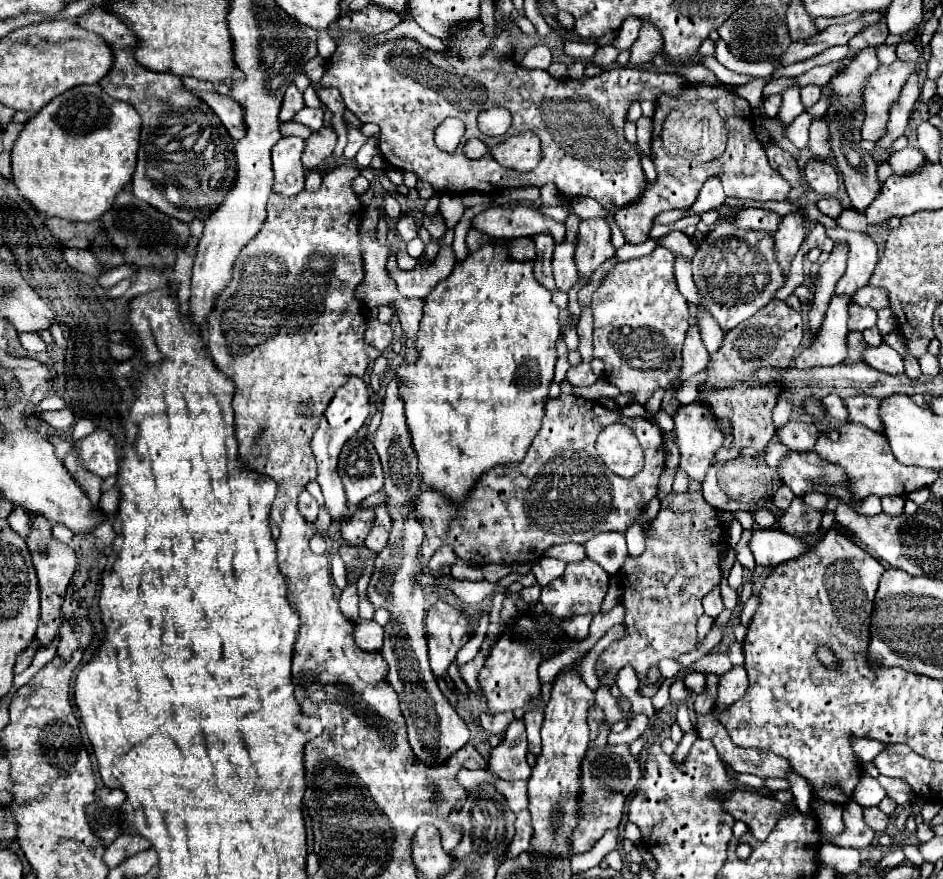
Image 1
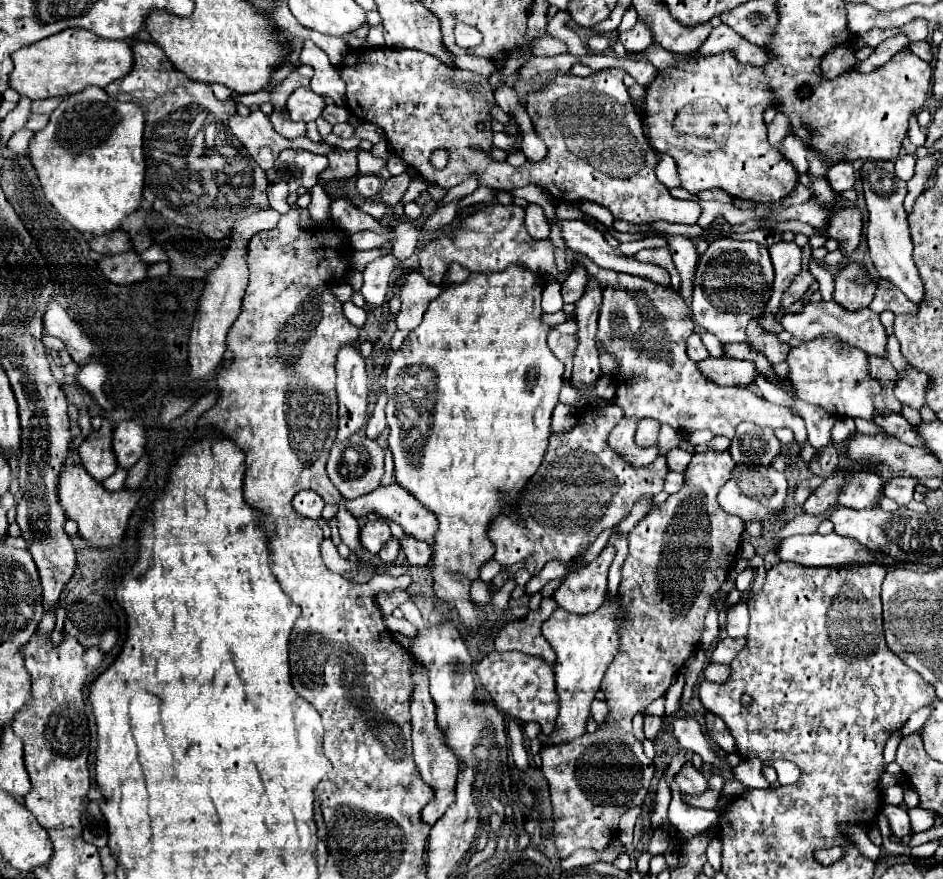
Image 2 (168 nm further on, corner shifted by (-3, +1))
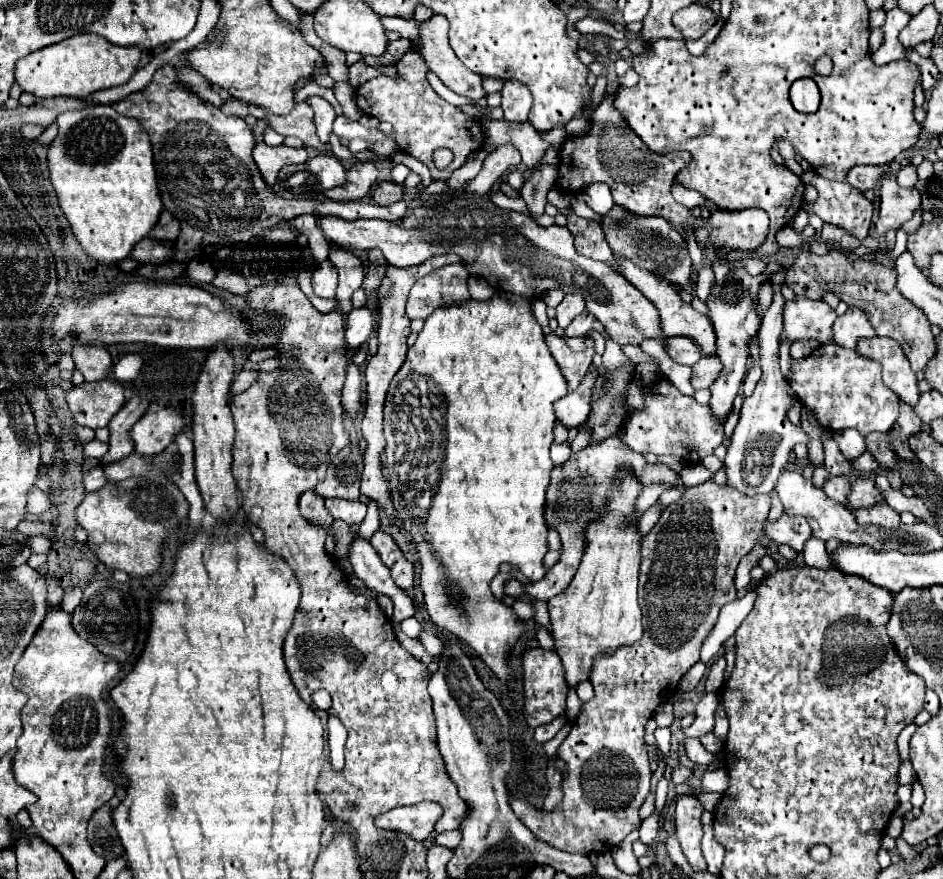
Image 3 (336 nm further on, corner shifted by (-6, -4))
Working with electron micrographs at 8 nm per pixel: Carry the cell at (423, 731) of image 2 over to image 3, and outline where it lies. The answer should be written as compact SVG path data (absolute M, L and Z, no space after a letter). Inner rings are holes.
M416 804L416 806L402 806L378 816L374 822L380 828L392 828L410 834L420 842L428 842L436 832L434 826L442 816L440 804Z

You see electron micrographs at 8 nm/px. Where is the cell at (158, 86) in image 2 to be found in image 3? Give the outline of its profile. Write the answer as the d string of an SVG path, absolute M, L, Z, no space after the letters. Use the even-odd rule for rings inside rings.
M174 64L160 66L152 82L142 92L114 102L112 108L122 116L140 120L142 128L150 136L162 206L174 214L182 228L174 244L176 260L180 262L200 256L206 244L250 242L266 228L306 212L314 216L332 214L342 220L380 218L388 222L396 222L406 214L404 200L392 206L376 206L362 200L314 202L278 198L262 180L262 174L252 158L256 140L246 120L240 116L226 116L220 108L202 104L198 96L186 92L186 88L178 84Z

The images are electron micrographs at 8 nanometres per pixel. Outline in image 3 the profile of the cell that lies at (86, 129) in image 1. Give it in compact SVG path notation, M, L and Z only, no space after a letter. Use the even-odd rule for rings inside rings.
M88 106L74 112L64 112L56 118L58 136L48 148L50 182L58 194L58 204L66 214L74 236L82 248L98 262L110 264L128 258L132 246L146 238L154 228L162 210L156 170L152 162L152 146L138 120L120 116L112 106Z

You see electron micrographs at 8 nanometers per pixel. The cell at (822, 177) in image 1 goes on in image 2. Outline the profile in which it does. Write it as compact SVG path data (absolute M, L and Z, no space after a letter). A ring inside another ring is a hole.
M839 163L829 167L827 171L827 179L831 183L831 187L835 187L835 191L847 191L853 189L855 185L855 169L851 163Z

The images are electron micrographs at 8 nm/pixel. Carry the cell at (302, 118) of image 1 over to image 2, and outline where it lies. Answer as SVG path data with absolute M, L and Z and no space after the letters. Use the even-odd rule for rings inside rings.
M327 105L325 111L323 111L323 119L329 121L331 125L345 123L347 121L347 109L345 107L337 107L337 105Z

